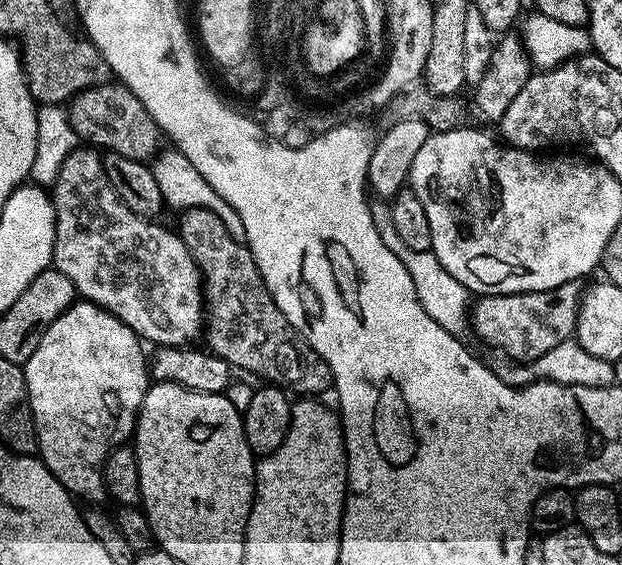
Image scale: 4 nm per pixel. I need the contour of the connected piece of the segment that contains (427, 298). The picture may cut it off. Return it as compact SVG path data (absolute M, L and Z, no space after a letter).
M377 199L372 202L373 218L375 219L375 231L379 231L379 239L399 255L403 267L407 267L407 275L411 275L411 283L415 283L415 295L419 295L419 303L423 303L423 311L439 323L453 337L464 338L465 332L468 334L471 329L471 294L455 275L451 275L439 263L437 256L432 251L424 253L423 251L411 251L399 235L395 235L395 223L391 223L391 211L384 200Z

